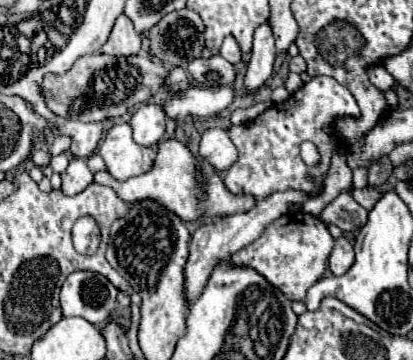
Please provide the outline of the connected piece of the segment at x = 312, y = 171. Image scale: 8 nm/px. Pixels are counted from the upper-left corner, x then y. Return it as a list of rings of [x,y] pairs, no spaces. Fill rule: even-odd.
[[[328,76],[312,78],[300,90],[296,90],[290,100],[272,104],[272,108],[262,112],[258,118],[242,126],[232,126],[228,130],[232,142],[238,148],[238,160],[228,170],[224,184],[234,194],[252,194],[256,200],[288,188],[314,196],[322,188],[324,174],[334,152],[338,150],[338,146],[342,146],[340,136],[334,130],[334,120],[348,116],[360,118],[360,108],[350,90]],[[306,140],[314,142],[320,150],[322,160],[318,166],[306,166],[300,158],[300,144]]]

